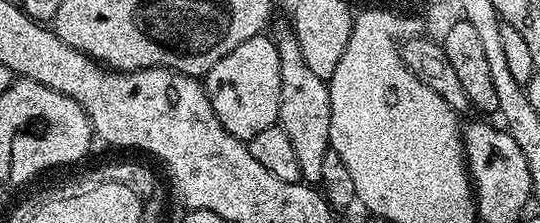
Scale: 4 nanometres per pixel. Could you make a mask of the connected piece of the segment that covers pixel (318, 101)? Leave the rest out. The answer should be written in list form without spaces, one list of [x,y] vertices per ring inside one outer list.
[[[285,32],[285,35],[283,35],[281,39],[278,37],[275,43],[279,54],[279,68],[281,69],[281,87],[279,88],[279,112],[277,113],[277,122],[287,132],[287,136],[291,136],[291,145],[295,151],[296,158],[299,160],[302,179],[304,179],[306,183],[317,184],[321,181],[319,172],[323,168],[323,156],[331,148],[329,145],[329,133],[331,132],[331,96],[329,95],[329,84],[326,79],[315,76],[315,72],[311,72],[311,68],[307,68],[307,63],[303,60],[303,52],[299,52],[299,44],[292,33]]]

